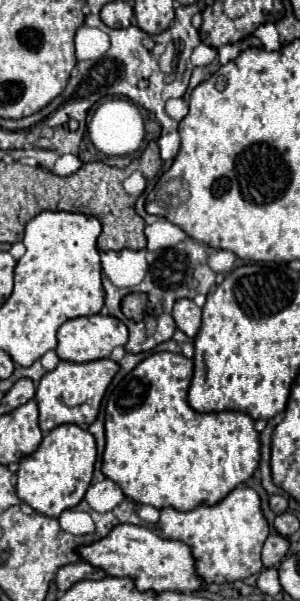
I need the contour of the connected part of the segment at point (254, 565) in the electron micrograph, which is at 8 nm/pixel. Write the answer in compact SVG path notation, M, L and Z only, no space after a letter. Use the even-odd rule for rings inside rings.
M238 485L218 505L200 505L192 511L166 507L160 511L160 531L166 539L178 539L190 545L196 559L196 571L204 583L230 583L262 571L262 545L270 535L270 525L262 513L262 501L252 487Z

